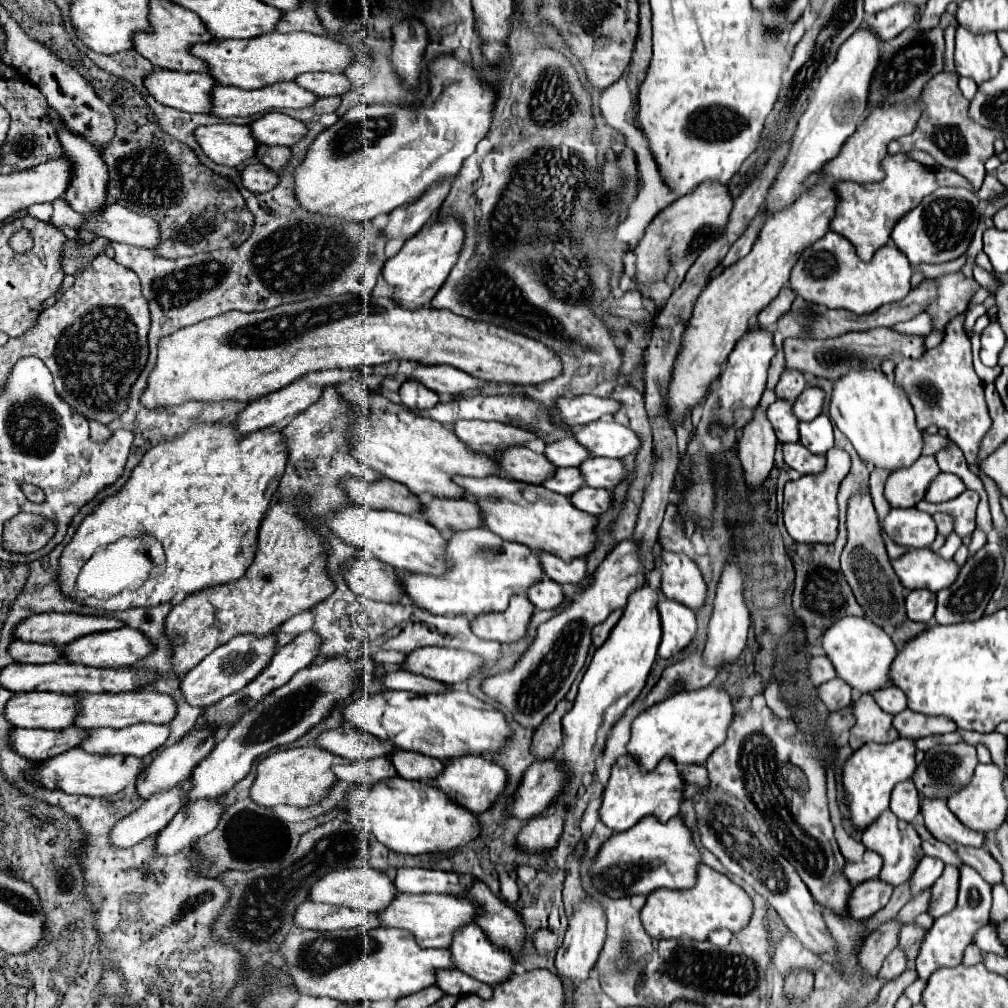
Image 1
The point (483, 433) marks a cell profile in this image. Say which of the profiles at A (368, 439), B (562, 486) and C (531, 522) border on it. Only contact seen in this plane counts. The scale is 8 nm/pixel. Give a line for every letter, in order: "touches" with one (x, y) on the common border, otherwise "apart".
A: touches (470, 447)
B: apart
C: apart

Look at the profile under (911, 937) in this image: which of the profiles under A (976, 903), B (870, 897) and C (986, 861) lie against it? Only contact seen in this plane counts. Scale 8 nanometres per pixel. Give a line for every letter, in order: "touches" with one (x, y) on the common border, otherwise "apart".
A: touches (920, 946)
B: apart
C: apart

